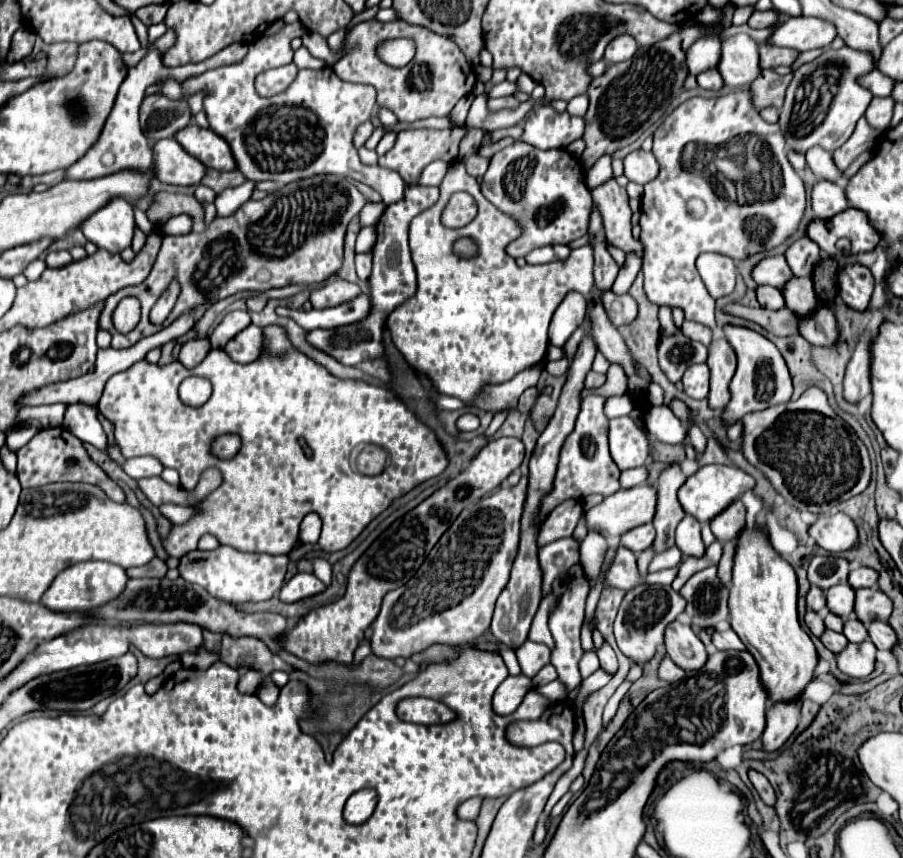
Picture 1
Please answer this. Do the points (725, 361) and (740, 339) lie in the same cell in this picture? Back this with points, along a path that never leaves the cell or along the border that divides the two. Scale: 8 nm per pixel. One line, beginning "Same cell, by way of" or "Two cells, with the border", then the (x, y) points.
Two cells, with the border (718, 414), (725, 409), (726, 404), (730, 401), (729, 387), (737, 368), (735, 350), (726, 340), (726, 337), (722, 335)

